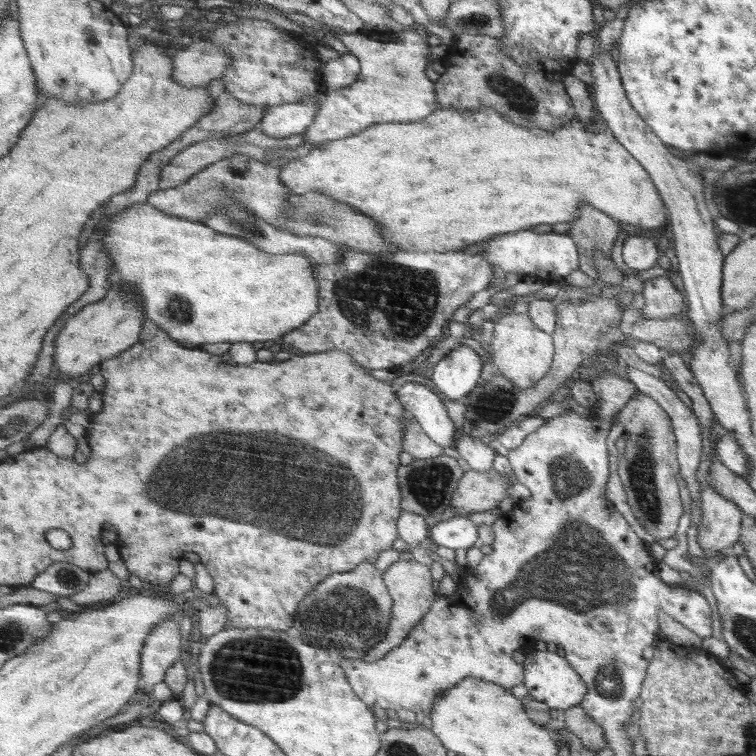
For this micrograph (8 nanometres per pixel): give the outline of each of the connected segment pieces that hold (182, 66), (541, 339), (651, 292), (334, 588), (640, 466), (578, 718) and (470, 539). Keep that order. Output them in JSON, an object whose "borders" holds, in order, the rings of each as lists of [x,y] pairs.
{"borders":[[[[202,40],[198,44],[190,43],[188,46],[177,52],[173,58],[172,80],[186,88],[193,86],[209,86],[214,79],[218,79],[225,73],[231,58],[225,48],[212,45],[210,41]]],[[[509,311],[500,314],[495,319],[493,339],[490,345],[495,370],[500,371],[506,377],[506,380],[510,380],[514,384],[514,388],[518,388],[518,390],[526,390],[526,388],[532,388],[534,384],[540,383],[553,363],[553,337],[551,334],[540,330],[526,313],[512,313]]],[[[663,275],[647,280],[642,293],[645,305],[641,315],[644,318],[666,319],[680,313],[684,308],[682,295],[669,276]]],[[[368,562],[361,563],[352,571],[330,575],[321,584],[318,584],[314,591],[309,592],[299,604],[298,612],[296,612],[298,624],[294,624],[294,628],[298,628],[302,640],[306,640],[308,644],[322,646],[326,650],[338,648],[338,653],[349,652],[350,656],[363,656],[384,640],[385,635],[388,634],[393,599],[388,591],[388,586],[384,586],[384,583],[375,565]]],[[[638,392],[615,421],[625,429],[626,450],[619,456],[618,474],[634,518],[655,539],[674,538],[684,508],[678,496],[676,440],[668,414],[652,398]]],[[[580,705],[566,709],[561,714],[564,716],[565,728],[580,738],[584,748],[598,752],[608,746],[605,729]]],[[[454,516],[429,528],[433,547],[440,545],[454,550],[469,549],[480,544],[478,537],[478,526],[465,516]]]]}

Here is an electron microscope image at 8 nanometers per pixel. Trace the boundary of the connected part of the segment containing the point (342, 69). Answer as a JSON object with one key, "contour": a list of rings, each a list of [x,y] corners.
{"contour":[[[350,51],[341,52],[338,59],[330,59],[323,63],[323,82],[326,90],[340,91],[350,87],[359,78],[361,63]]]}

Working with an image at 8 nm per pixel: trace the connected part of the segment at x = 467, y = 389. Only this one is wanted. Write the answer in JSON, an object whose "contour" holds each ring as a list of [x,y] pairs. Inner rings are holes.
{"contour":[[[466,343],[454,347],[427,374],[436,390],[450,400],[466,398],[478,385],[482,360]]]}

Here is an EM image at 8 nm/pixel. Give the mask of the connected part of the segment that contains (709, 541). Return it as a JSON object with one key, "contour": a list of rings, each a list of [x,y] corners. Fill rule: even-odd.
{"contour":[[[707,485],[701,492],[702,524],[697,542],[703,552],[727,550],[740,539],[743,512],[736,501]]]}

